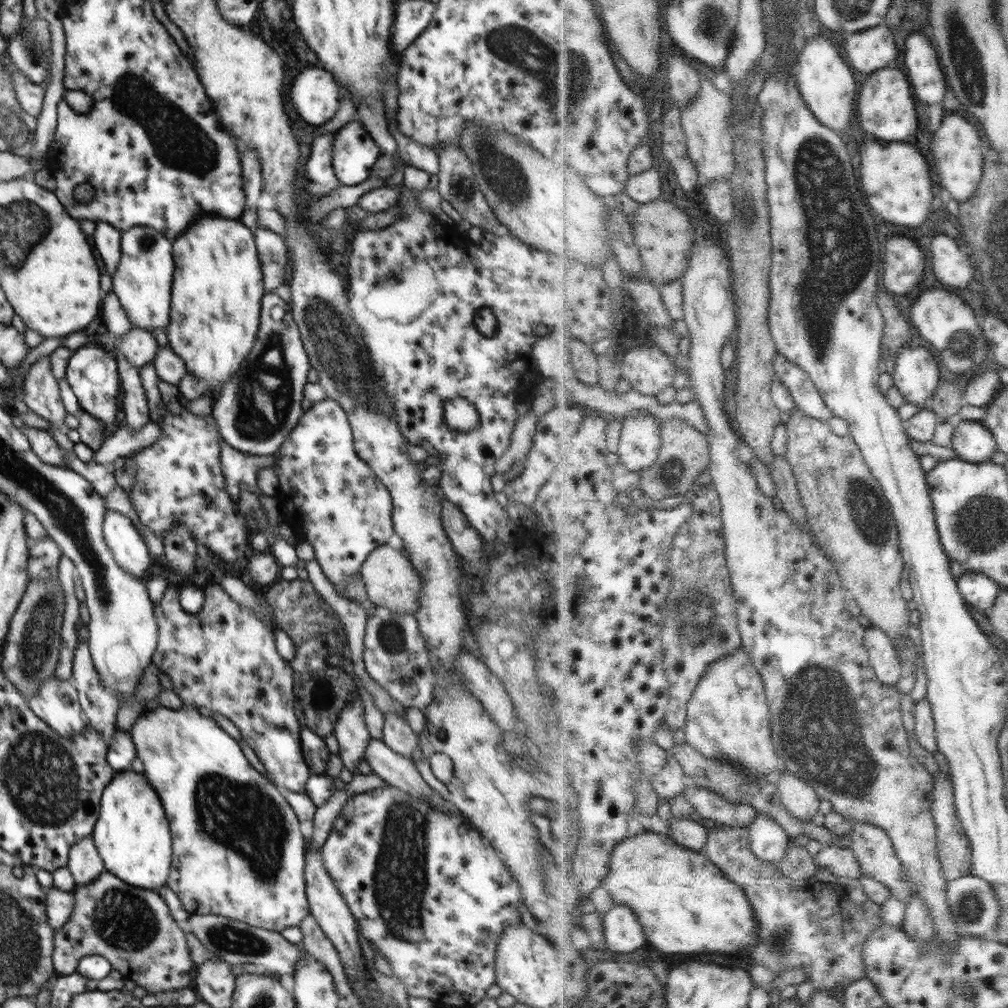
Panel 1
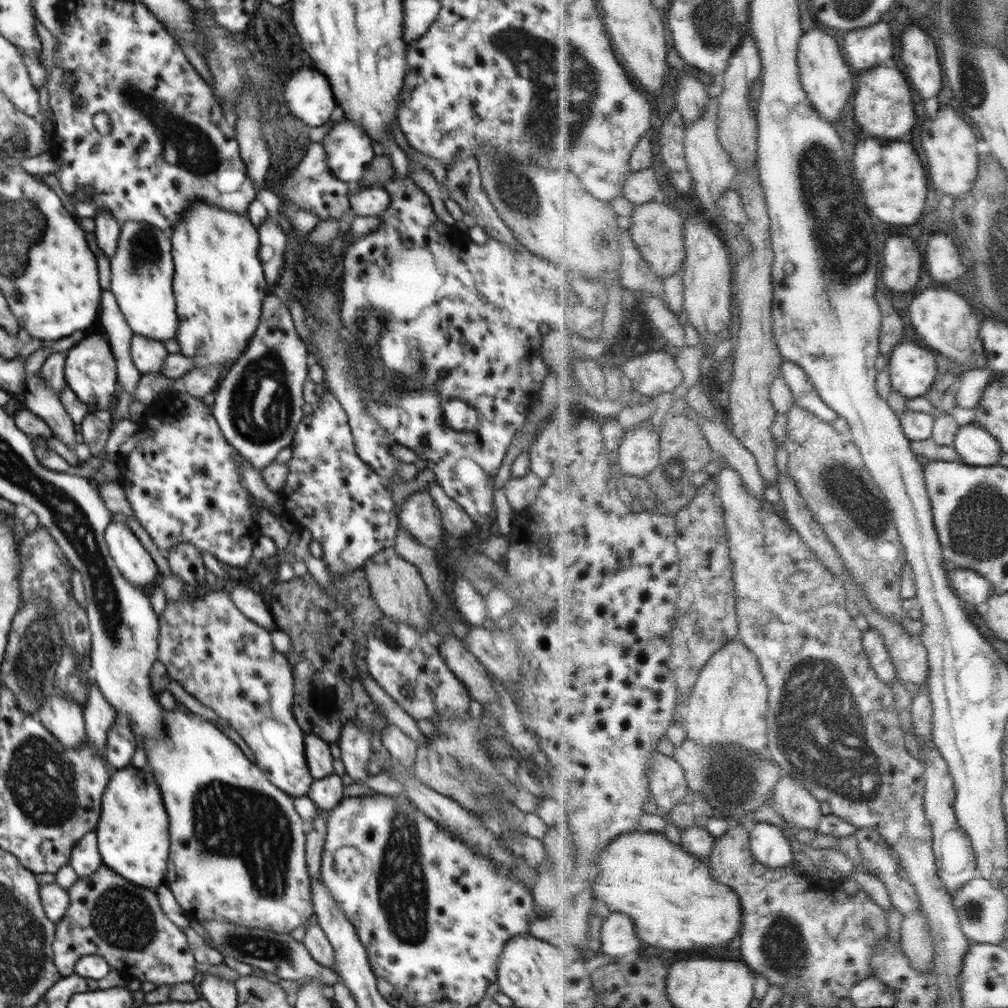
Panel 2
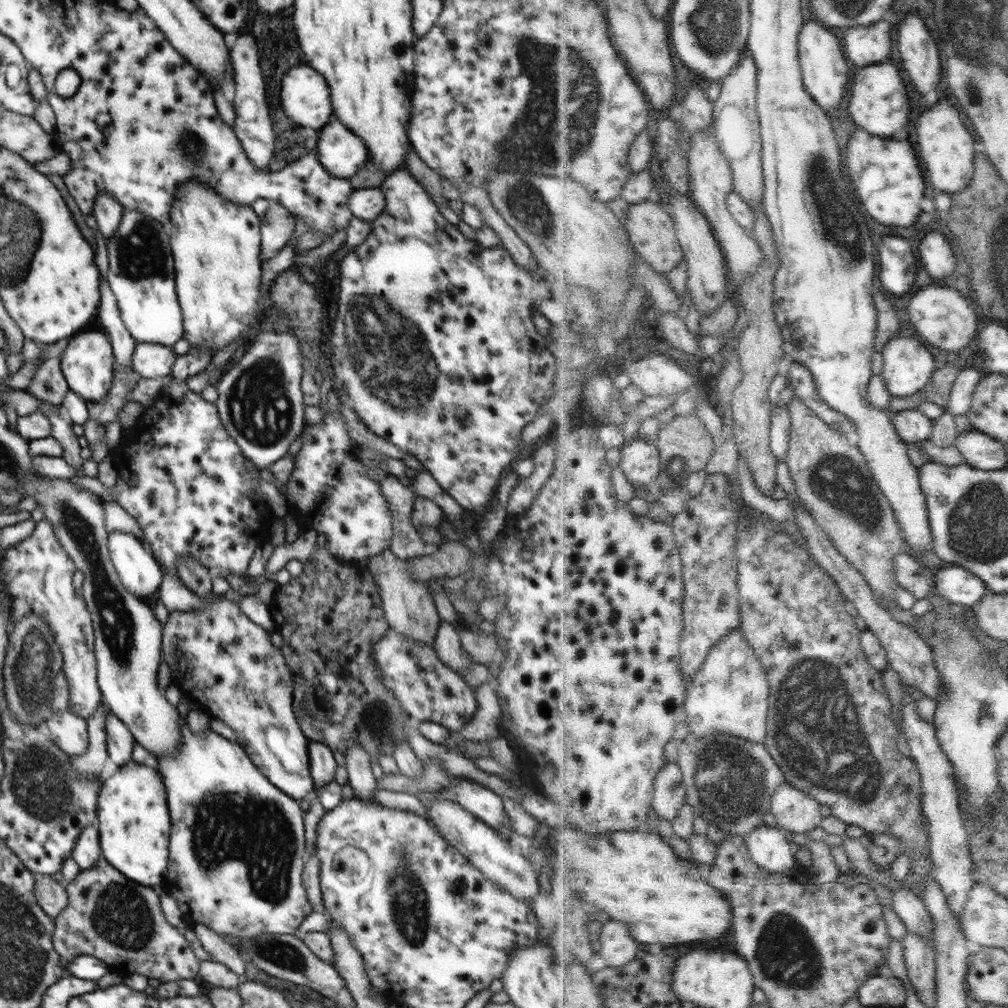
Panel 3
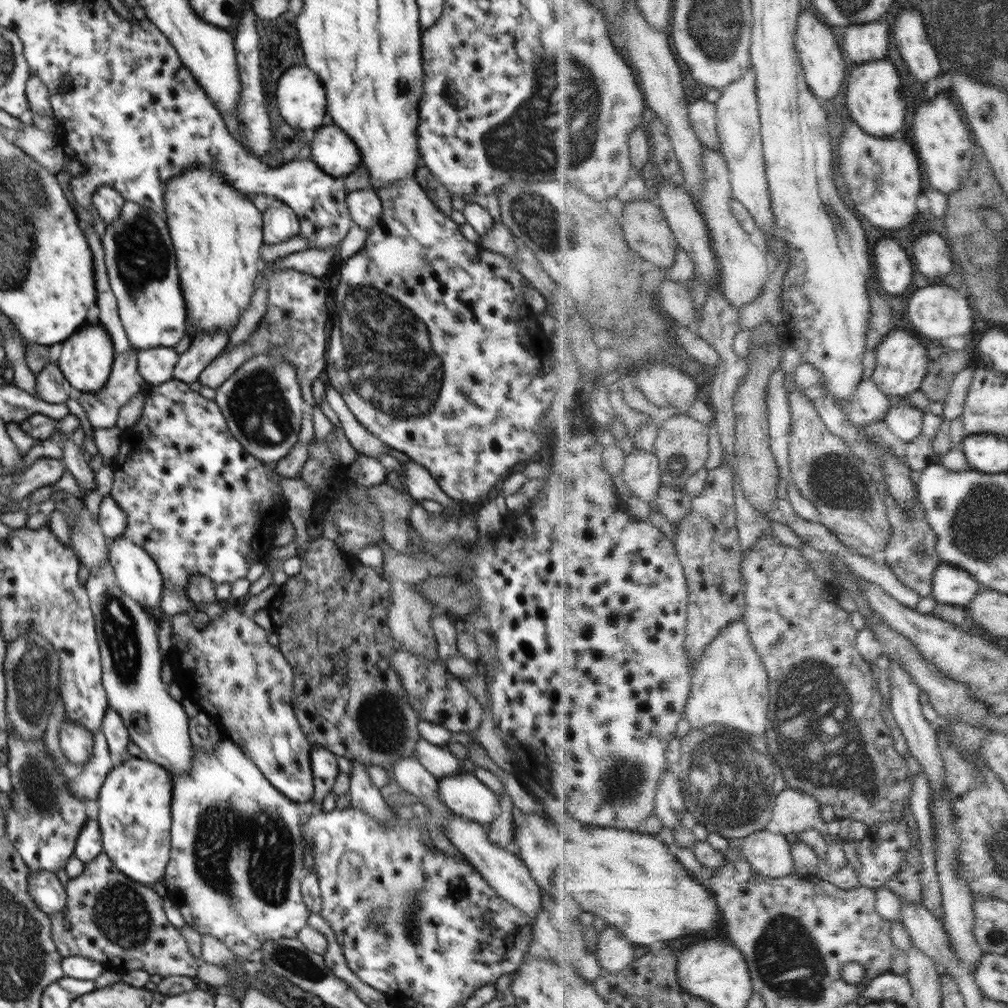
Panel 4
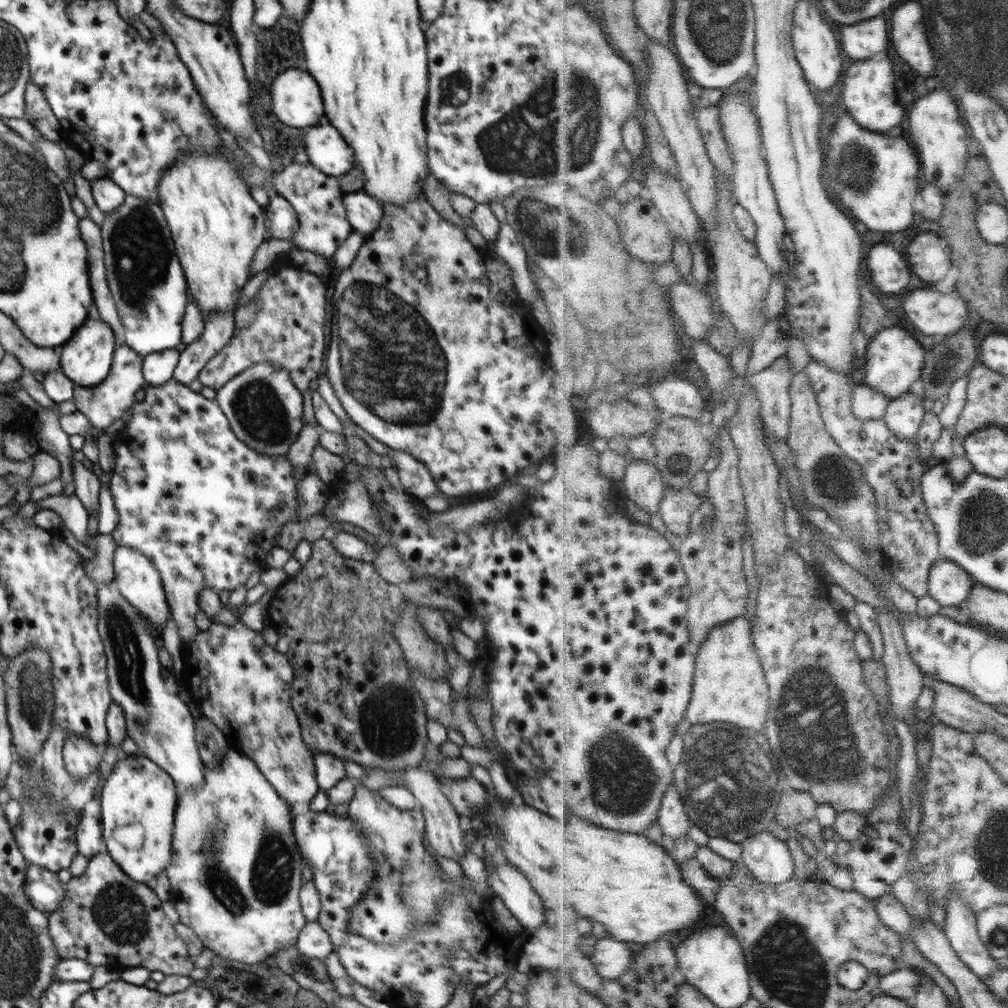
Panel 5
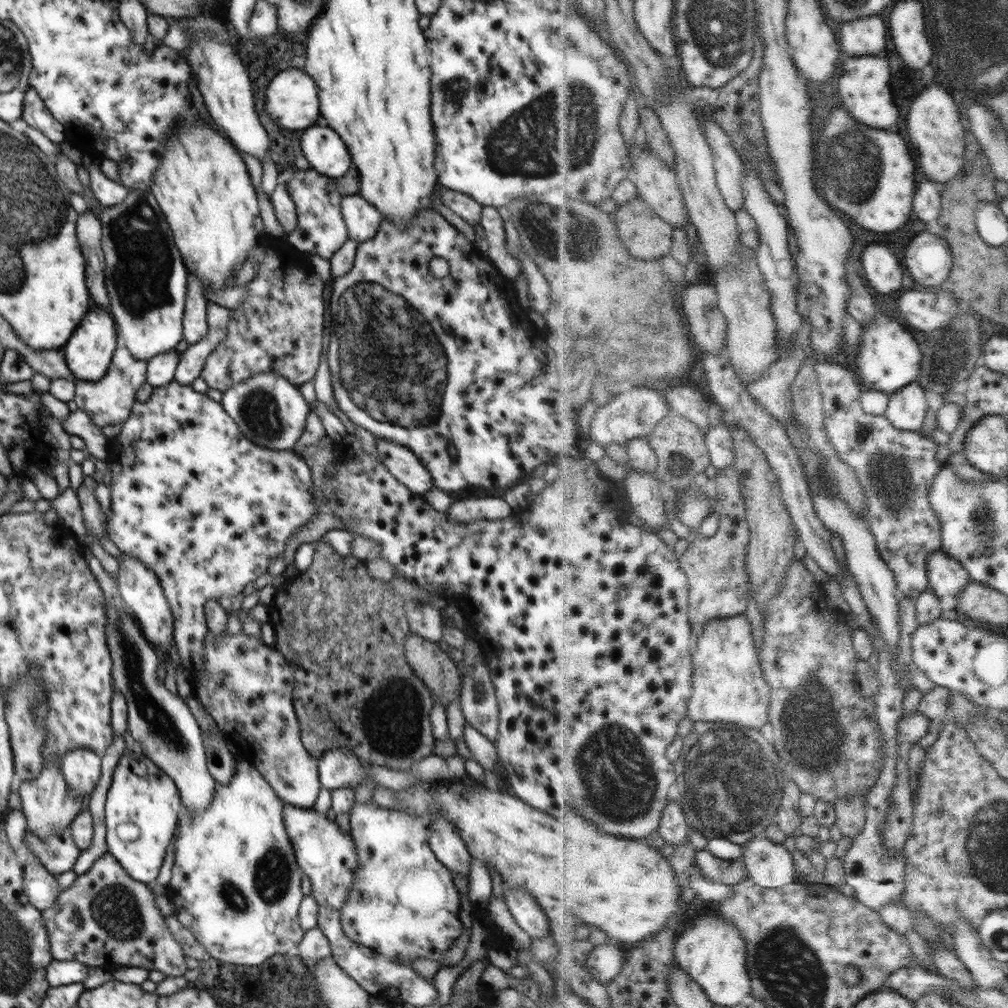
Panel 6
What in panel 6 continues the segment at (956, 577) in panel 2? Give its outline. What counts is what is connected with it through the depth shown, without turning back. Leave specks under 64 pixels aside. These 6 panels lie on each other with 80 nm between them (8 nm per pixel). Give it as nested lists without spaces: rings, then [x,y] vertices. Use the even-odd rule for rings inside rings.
[[[944,549],[929,558],[930,586],[942,597],[959,598],[966,585],[972,580],[970,571],[959,558]]]

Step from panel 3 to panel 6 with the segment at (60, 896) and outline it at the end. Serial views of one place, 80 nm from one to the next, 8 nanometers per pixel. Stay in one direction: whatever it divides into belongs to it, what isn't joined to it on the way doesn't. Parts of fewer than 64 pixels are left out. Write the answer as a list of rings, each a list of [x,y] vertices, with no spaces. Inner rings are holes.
[[[30,850],[26,852],[26,864],[23,868],[23,888],[29,901],[41,911],[52,906],[62,891],[57,876],[48,872]]]

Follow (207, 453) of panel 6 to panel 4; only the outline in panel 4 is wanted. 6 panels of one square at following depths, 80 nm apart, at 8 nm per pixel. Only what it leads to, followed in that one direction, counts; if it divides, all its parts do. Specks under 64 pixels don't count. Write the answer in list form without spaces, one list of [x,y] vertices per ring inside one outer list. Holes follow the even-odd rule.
[[[174,378],[163,382],[163,384],[151,386],[147,390],[142,413],[127,432],[130,434],[129,456],[124,460],[124,464],[118,468],[118,471],[114,472],[114,482],[109,494],[126,515],[126,528],[121,536],[129,538],[154,559],[164,579],[165,588],[177,590],[181,594],[187,595],[189,578],[196,573],[210,578],[215,586],[226,583],[232,585],[237,580],[245,578],[250,566],[258,560],[258,546],[262,540],[266,540],[266,536],[270,536],[277,521],[285,516],[286,510],[283,507],[285,507],[286,502],[281,502],[284,497],[283,488],[277,479],[281,476],[276,472],[274,464],[266,465],[262,464],[260,460],[256,460],[252,456],[253,454],[250,454],[238,442],[238,439],[234,438],[228,428],[225,416],[217,405],[212,400],[206,400],[199,392],[190,390],[188,383]]]

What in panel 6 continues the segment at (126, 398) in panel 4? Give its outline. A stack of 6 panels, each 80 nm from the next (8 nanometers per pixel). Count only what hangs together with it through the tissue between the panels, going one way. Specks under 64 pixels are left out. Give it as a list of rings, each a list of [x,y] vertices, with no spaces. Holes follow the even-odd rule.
[[[118,348],[114,352],[108,372],[98,382],[75,381],[73,400],[78,409],[83,410],[101,429],[104,426],[122,424],[131,415],[132,407],[137,402],[137,390],[147,382],[146,370],[146,361],[137,360],[126,348]]]

